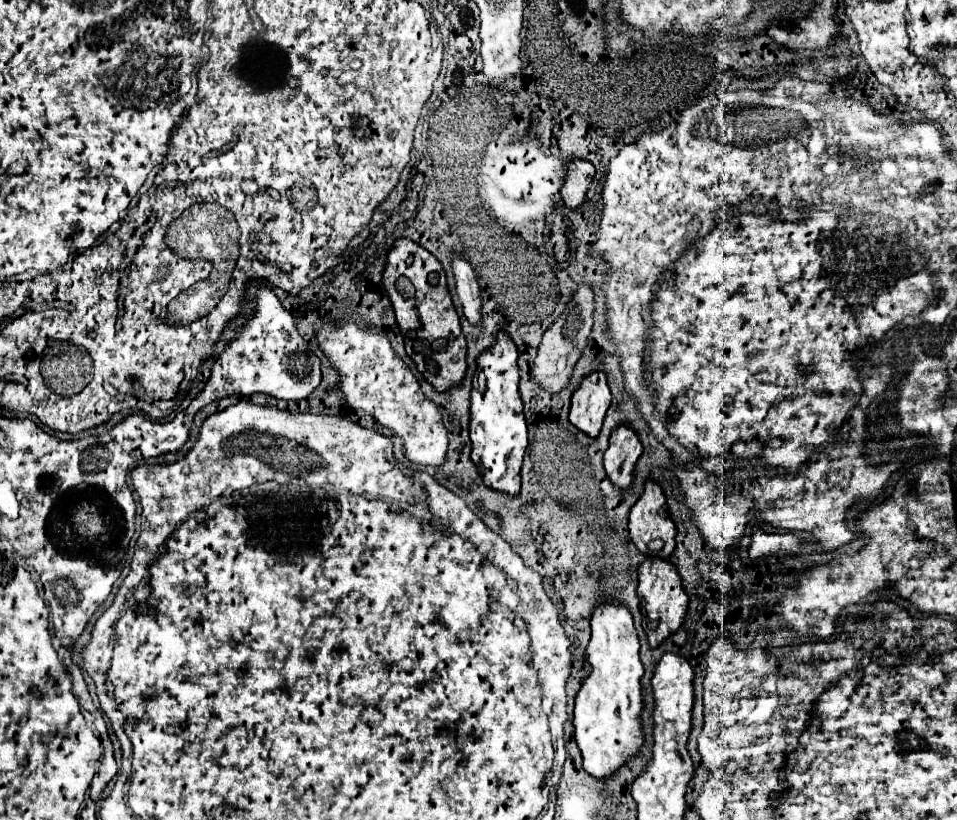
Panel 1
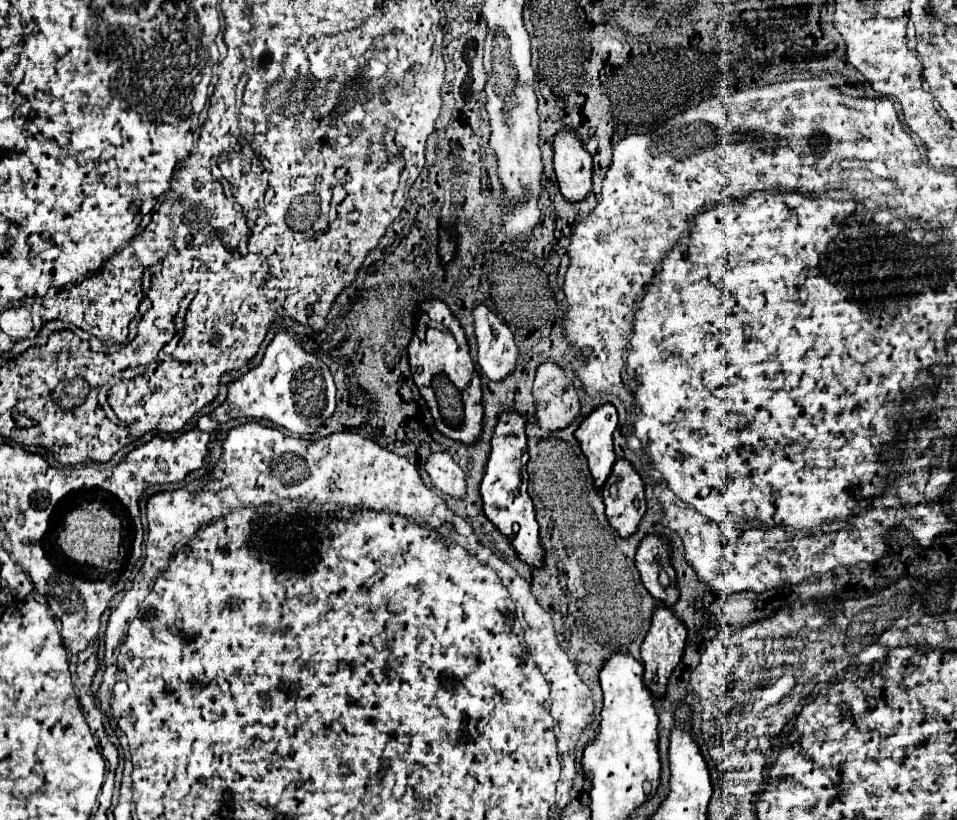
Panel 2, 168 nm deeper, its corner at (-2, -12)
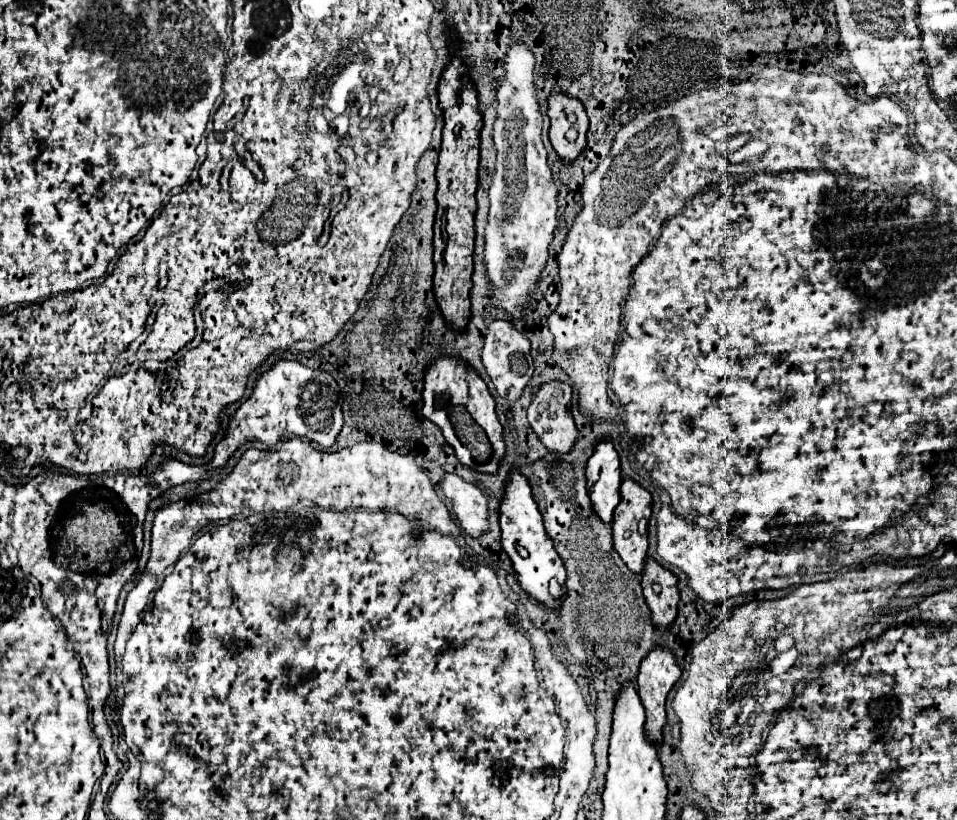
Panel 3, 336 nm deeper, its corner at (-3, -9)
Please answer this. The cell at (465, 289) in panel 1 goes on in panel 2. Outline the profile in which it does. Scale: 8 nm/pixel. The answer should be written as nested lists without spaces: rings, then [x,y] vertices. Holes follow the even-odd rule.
[[[478,303],[474,307],[474,331],[476,331],[476,343],[478,343],[478,365],[480,365],[480,369],[492,381],[504,379],[506,373],[510,373],[514,369],[514,361],[518,355],[518,347],[514,345],[512,331],[484,303]]]

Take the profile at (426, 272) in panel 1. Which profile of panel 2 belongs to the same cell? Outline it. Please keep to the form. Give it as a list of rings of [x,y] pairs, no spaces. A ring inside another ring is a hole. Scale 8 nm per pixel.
[[[428,299],[422,301],[422,313],[428,315],[428,323],[424,325],[424,339],[420,339],[418,335],[414,335],[410,339],[408,345],[408,357],[410,357],[410,369],[412,369],[412,377],[422,393],[422,397],[426,399],[434,421],[436,421],[436,429],[440,433],[444,433],[446,437],[452,437],[456,441],[462,443],[474,443],[480,437],[482,431],[482,389],[480,389],[480,375],[474,369],[472,357],[468,353],[468,343],[464,337],[464,329],[460,325],[460,321],[454,317],[454,313],[450,311],[448,305],[444,305],[440,299]],[[438,373],[446,373],[448,379],[458,387],[458,391],[462,393],[462,403],[464,403],[464,417],[456,427],[450,427],[448,423],[444,423],[440,411],[438,411],[438,403],[434,397],[434,389],[430,387],[430,381],[434,375]]]

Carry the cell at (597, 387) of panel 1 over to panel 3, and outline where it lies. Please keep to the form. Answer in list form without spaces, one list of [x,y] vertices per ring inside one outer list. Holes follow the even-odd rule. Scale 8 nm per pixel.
[[[601,440],[595,454],[587,462],[587,492],[593,504],[593,512],[605,522],[613,522],[613,510],[621,502],[621,470],[619,456],[609,440]]]

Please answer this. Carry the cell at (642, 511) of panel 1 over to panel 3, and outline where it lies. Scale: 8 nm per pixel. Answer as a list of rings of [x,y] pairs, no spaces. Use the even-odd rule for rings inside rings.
[[[647,558],[641,586],[645,594],[645,602],[651,610],[653,626],[659,630],[671,628],[677,616],[677,604],[679,604],[679,590],[677,590],[677,578],[663,566],[659,566],[653,558]]]

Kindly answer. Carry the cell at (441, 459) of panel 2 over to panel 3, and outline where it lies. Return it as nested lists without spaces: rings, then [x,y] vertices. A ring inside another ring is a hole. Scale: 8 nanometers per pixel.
[[[445,474],[441,490],[451,502],[451,508],[457,514],[461,528],[469,536],[481,538],[489,530],[489,510],[483,492],[455,474]]]

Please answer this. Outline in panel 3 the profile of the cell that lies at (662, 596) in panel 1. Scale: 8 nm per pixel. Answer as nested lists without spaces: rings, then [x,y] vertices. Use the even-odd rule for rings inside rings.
[[[655,648],[641,664],[639,676],[637,676],[637,694],[641,698],[641,704],[647,714],[645,722],[645,738],[661,746],[663,744],[663,726],[665,726],[665,700],[669,690],[679,680],[681,670],[675,662],[673,652],[667,648]]]

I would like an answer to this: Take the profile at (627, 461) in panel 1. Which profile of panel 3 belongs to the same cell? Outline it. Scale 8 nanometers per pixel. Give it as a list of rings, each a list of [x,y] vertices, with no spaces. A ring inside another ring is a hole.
[[[623,480],[623,500],[615,510],[615,550],[633,574],[641,574],[647,560],[647,522],[651,518],[651,494],[633,480]]]

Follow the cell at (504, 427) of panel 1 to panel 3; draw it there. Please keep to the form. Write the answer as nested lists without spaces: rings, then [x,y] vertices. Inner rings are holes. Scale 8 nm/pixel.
[[[511,472],[511,478],[505,486],[505,498],[501,502],[501,532],[503,532],[501,534],[503,550],[511,560],[511,566],[521,590],[535,602],[537,602],[537,596],[547,596],[547,600],[543,602],[543,608],[559,612],[561,600],[555,600],[549,594],[549,580],[553,576],[557,576],[559,580],[565,580],[565,566],[559,554],[555,552],[553,542],[545,534],[543,518],[531,496],[531,488],[519,472]]]

